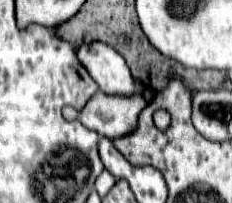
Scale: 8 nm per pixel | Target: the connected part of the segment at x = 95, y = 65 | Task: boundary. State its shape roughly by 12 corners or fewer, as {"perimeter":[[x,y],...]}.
{"perimeter":[[105,43],[75,53],[103,93],[143,93],[125,59]]}

